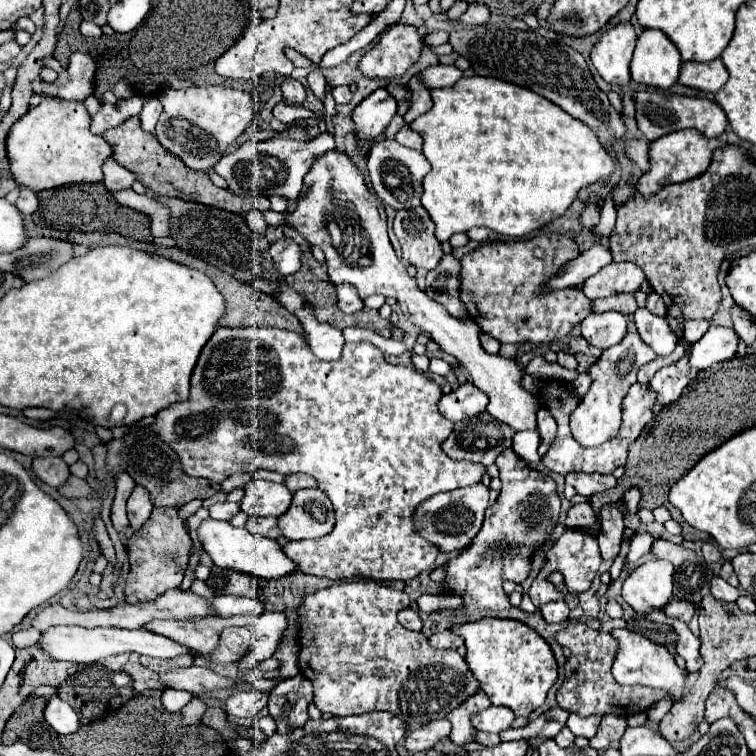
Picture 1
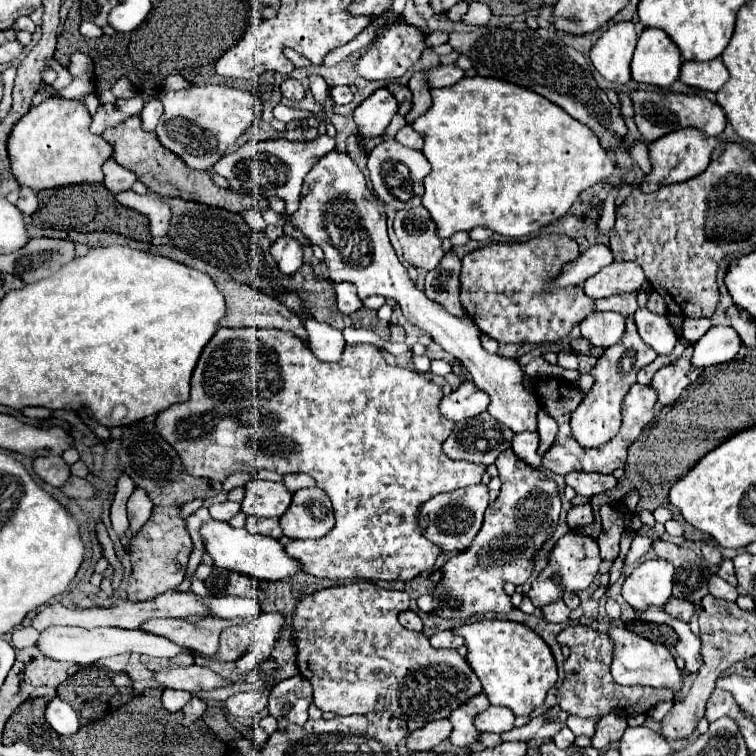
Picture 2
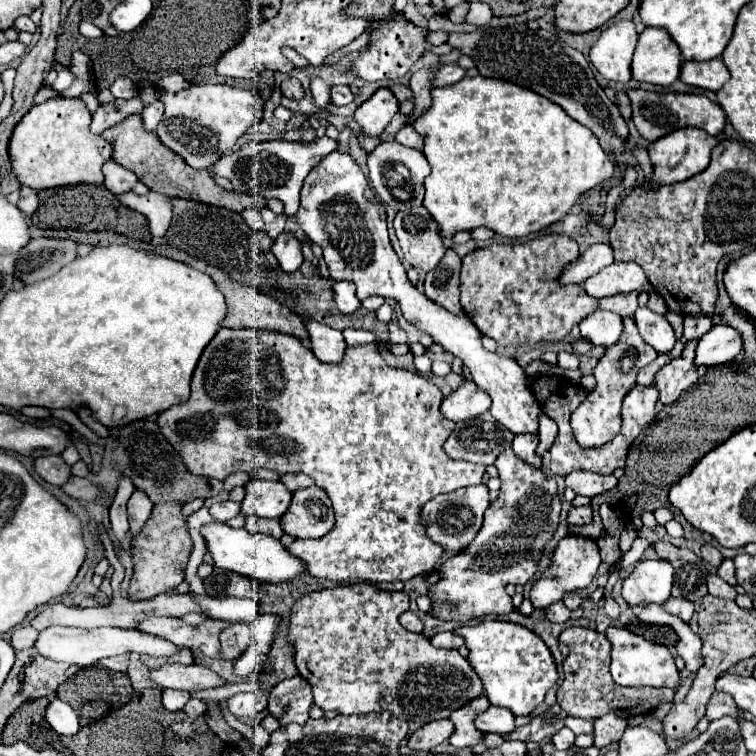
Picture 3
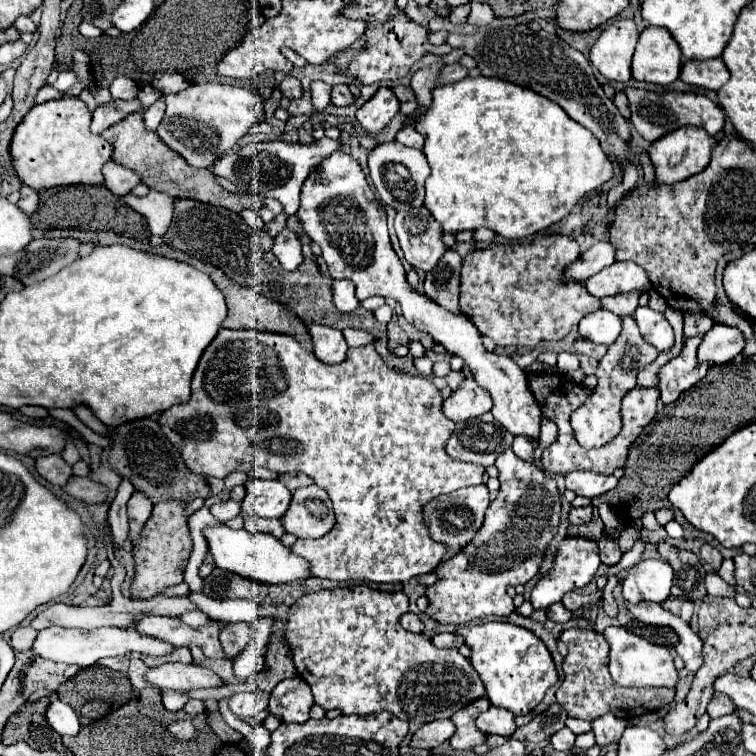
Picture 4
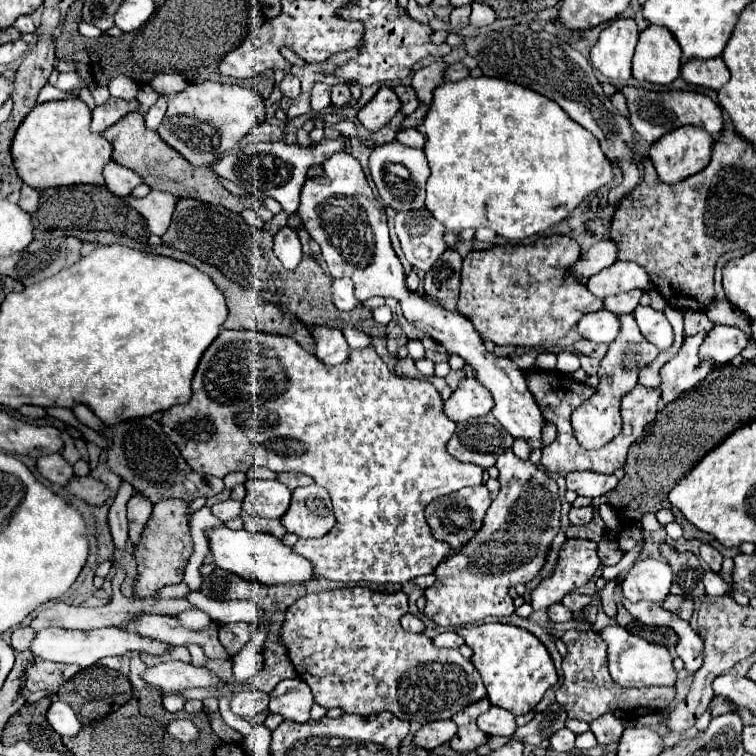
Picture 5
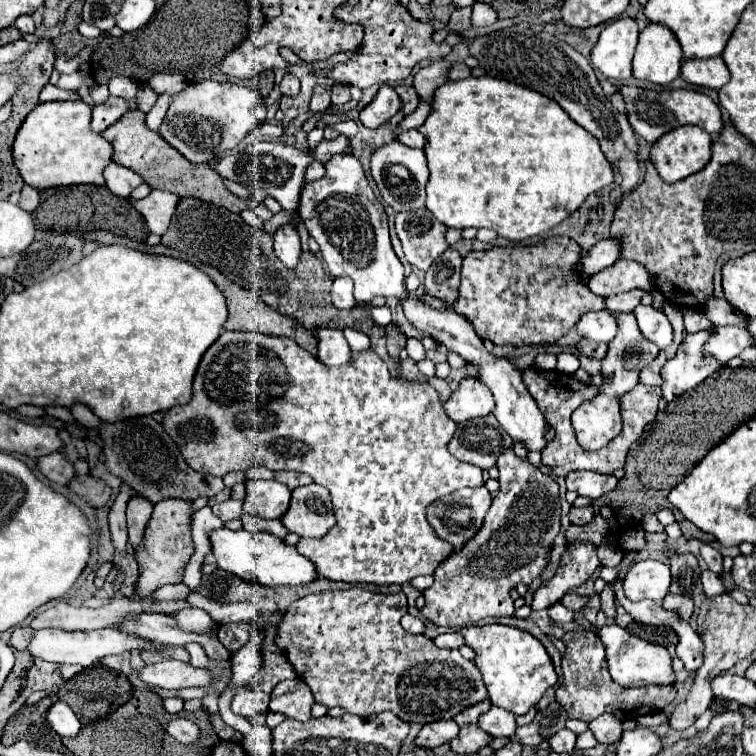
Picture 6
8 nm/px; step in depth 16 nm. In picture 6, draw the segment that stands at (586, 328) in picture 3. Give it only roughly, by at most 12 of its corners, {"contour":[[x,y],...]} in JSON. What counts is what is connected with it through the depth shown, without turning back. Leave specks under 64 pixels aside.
{"contour":[[586,312],[576,324],[580,338],[610,342],[616,320],[610,312]]}

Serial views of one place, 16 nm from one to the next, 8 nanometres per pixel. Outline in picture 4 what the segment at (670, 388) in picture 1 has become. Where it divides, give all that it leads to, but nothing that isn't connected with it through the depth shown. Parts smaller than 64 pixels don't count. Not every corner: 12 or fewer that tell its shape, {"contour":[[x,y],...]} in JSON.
{"contour":[[704,334],[686,338],[682,352],[660,368],[664,404],[696,386],[712,364],[698,364]]}

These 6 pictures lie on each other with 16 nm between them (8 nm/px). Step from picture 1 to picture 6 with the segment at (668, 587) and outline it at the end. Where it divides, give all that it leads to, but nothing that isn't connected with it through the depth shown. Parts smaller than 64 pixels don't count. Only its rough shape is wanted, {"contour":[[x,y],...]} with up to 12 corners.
{"contour":[[642,560],[622,584],[632,602],[662,602],[670,586],[670,568]]}

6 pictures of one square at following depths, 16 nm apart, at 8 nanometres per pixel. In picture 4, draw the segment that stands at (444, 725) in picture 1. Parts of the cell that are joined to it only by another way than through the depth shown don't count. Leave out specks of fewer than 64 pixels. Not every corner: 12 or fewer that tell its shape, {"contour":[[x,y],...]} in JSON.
{"contour":[[452,720],[424,724],[410,746],[432,750],[456,734]]}

